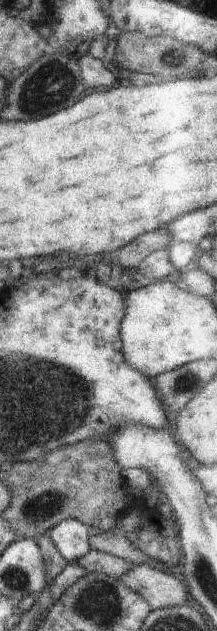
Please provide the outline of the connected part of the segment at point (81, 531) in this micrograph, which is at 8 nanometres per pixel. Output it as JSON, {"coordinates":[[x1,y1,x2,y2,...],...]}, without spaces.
{"coordinates":[[69,518,61,521,48,533,49,537,53,539,55,547,59,549,59,553,69,563,75,563,77,559,81,559,91,550,88,526,79,520]]}

